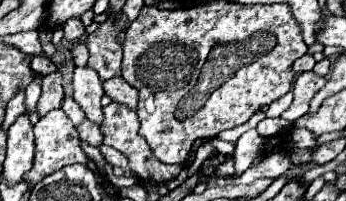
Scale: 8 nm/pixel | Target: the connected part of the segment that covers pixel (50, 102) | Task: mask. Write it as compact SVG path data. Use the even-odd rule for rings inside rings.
M60 71L48 73L42 79L42 95L38 99L38 113L40 113L40 117L50 113L52 109L58 109L62 99L64 99L64 89L62 89L62 75L60 75Z

